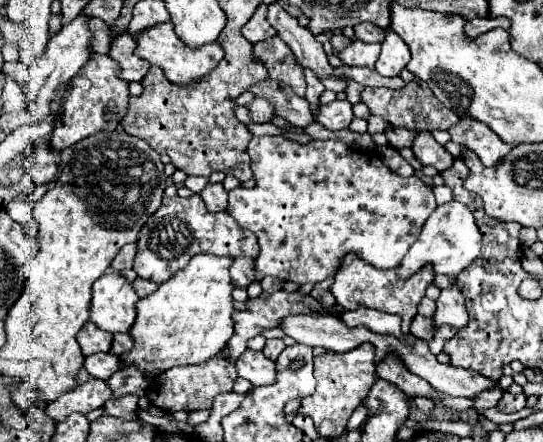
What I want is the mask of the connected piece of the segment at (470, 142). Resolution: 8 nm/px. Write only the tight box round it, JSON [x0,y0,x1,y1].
[448,117,514,167]

